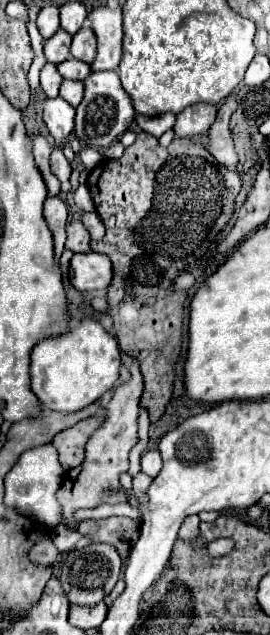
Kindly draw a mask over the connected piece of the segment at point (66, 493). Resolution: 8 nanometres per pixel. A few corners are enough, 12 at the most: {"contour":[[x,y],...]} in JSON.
{"contour":[[137,362],[121,382],[101,428],[87,442],[77,478],[57,492],[67,526],[73,512],[125,502],[119,474],[137,444],[143,382]]}

